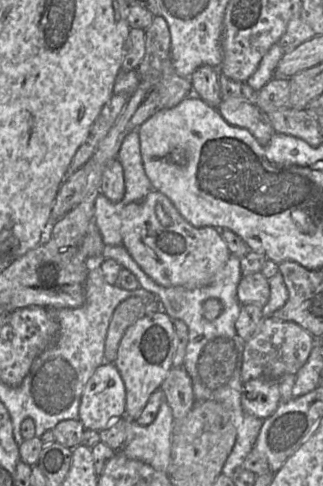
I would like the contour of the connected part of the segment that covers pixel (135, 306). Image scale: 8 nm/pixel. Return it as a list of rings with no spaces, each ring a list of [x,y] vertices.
[[[130,297],[122,301],[114,310],[105,340],[105,362],[114,363],[120,341],[126,330],[137,320],[146,316],[147,299]]]

